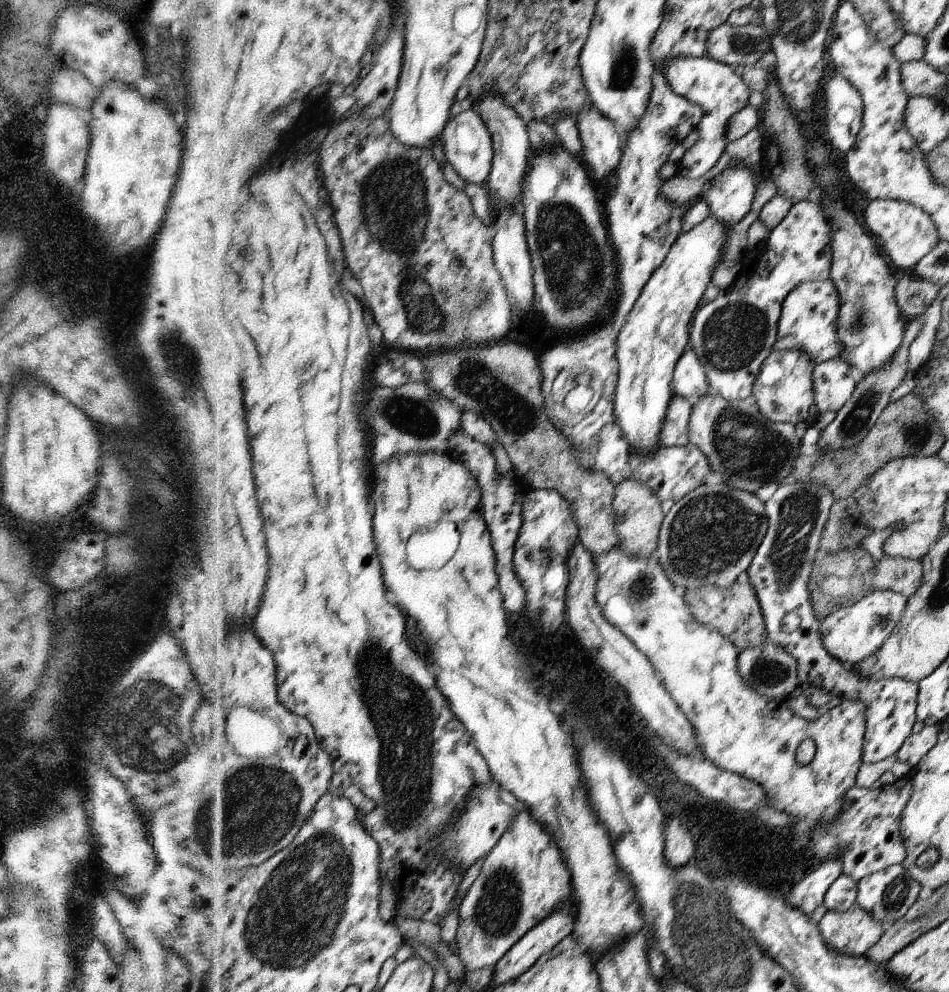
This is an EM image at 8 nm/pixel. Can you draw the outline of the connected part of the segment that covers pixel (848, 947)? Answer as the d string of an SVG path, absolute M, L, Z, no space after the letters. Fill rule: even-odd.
M857 904L846 912L828 911L817 928L829 949L850 956L862 956L884 932L884 925Z

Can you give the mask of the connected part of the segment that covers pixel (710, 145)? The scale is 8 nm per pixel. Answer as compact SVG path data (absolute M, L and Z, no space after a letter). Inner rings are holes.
M677 56L663 62L663 75L668 84L680 96L700 105L703 118L696 128L700 132L700 139L690 150L684 153L678 163L677 174L684 178L700 178L704 176L718 162L727 146L727 124L733 116L746 107L746 98L750 89L744 84L743 77L734 73L735 67L721 63L712 57Z

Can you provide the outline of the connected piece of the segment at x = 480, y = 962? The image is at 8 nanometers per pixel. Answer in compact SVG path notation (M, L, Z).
M518 808L515 822L485 856L480 874L463 896L457 938L462 964L471 974L498 963L529 930L560 911L570 896L570 874L552 836Z

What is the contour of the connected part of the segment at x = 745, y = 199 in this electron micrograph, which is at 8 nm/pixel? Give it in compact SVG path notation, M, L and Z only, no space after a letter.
M748 166L727 167L706 182L700 194L708 205L710 216L730 229L750 212L757 184L757 175Z

